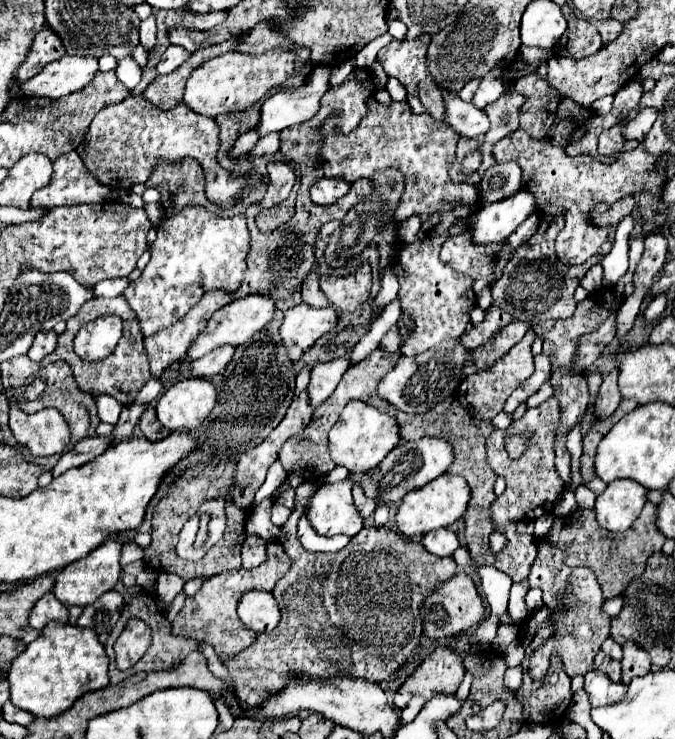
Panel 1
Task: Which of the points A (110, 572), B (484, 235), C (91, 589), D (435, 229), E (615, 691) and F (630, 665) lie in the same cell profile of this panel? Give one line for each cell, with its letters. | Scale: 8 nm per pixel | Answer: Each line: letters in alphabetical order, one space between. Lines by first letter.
A C
B
D
E
F

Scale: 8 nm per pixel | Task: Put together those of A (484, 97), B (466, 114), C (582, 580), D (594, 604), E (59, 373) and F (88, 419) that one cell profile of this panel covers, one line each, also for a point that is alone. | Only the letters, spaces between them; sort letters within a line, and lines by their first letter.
A
B
C D
E F

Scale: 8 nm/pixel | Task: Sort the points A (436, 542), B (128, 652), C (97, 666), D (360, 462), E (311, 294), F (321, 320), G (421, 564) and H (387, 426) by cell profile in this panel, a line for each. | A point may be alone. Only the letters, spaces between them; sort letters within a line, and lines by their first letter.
A
B
C
D H
E
F
G

